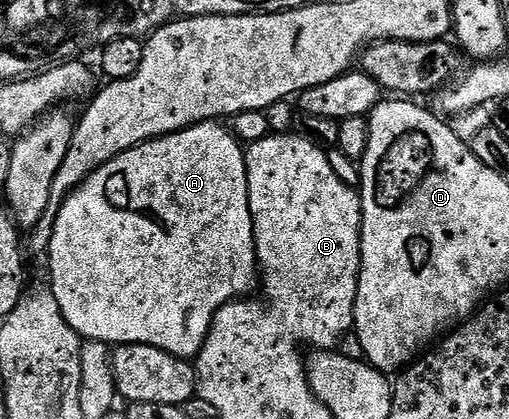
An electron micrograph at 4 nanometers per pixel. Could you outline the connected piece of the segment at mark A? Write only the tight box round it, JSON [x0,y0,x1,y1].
[48,122,260,361]

